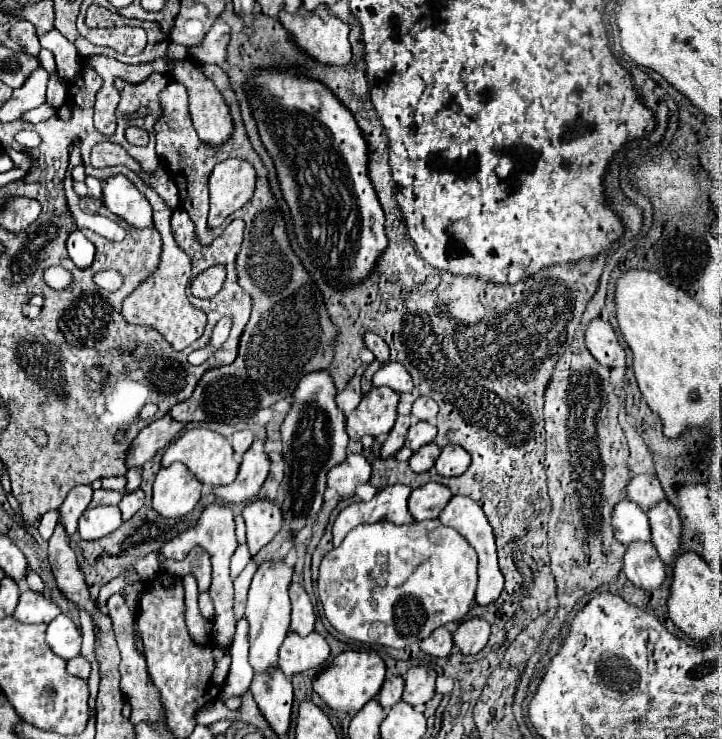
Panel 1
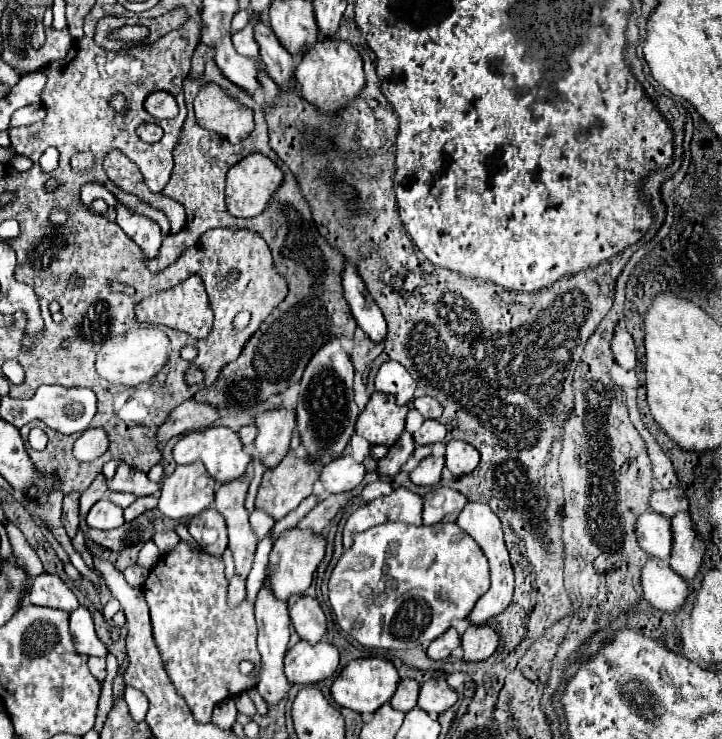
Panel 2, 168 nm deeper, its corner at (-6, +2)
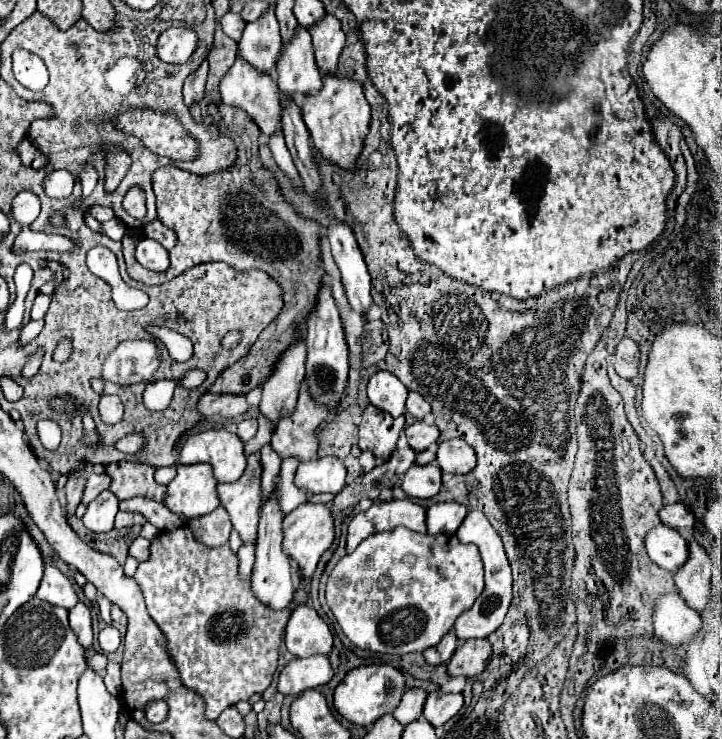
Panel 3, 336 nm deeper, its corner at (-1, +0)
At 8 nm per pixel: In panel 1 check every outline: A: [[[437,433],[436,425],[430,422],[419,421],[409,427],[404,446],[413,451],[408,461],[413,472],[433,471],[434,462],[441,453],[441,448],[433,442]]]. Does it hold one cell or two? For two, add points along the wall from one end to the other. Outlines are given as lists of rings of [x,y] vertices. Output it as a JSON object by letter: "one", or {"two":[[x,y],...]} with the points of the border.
{"A":"one"}

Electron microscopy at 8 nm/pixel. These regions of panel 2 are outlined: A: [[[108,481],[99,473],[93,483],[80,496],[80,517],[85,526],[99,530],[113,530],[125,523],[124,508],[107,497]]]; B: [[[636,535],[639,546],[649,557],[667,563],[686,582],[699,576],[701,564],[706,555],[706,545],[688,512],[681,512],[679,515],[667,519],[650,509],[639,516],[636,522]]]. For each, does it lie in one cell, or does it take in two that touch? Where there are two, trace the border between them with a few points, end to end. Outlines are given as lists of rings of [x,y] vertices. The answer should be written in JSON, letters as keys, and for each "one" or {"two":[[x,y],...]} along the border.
{"A":{"two":[[106,496],[101,497],[83,518]]},"B":{"two":[[670,519],[673,544],[667,562]]}}

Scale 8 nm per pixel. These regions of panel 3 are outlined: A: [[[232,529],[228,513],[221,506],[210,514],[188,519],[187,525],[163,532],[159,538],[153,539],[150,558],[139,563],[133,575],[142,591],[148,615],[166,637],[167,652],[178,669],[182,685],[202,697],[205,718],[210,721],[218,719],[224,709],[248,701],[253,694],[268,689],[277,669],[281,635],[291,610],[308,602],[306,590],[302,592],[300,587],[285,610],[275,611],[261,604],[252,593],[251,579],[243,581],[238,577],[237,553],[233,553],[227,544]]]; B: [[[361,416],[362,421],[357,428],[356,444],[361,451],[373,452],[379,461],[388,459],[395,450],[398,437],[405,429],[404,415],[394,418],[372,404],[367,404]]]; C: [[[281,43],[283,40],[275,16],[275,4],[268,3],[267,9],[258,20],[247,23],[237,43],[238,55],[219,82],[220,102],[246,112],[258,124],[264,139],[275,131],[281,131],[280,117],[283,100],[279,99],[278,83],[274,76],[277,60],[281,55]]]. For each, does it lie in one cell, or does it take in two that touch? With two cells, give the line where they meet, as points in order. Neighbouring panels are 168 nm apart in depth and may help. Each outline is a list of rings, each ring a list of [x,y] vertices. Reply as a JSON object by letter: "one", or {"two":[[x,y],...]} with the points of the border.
{"A":{"two":[[188,525],[191,533],[202,543],[210,547],[226,543]]},"B":"one","C":{"two":[[238,56],[244,57],[261,72],[273,75]]}}

